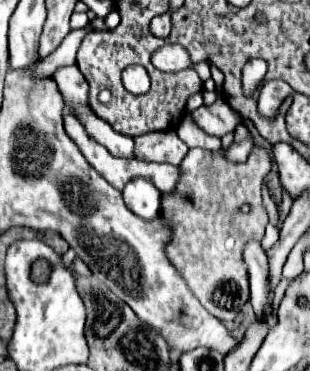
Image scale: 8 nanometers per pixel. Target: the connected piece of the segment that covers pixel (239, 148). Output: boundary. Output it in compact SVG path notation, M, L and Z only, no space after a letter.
M245 138L245 140L241 140L241 142L233 142L233 144L225 150L227 160L231 160L231 162L245 162L247 156L251 154L251 148L253 148L251 142L253 142L251 138Z

